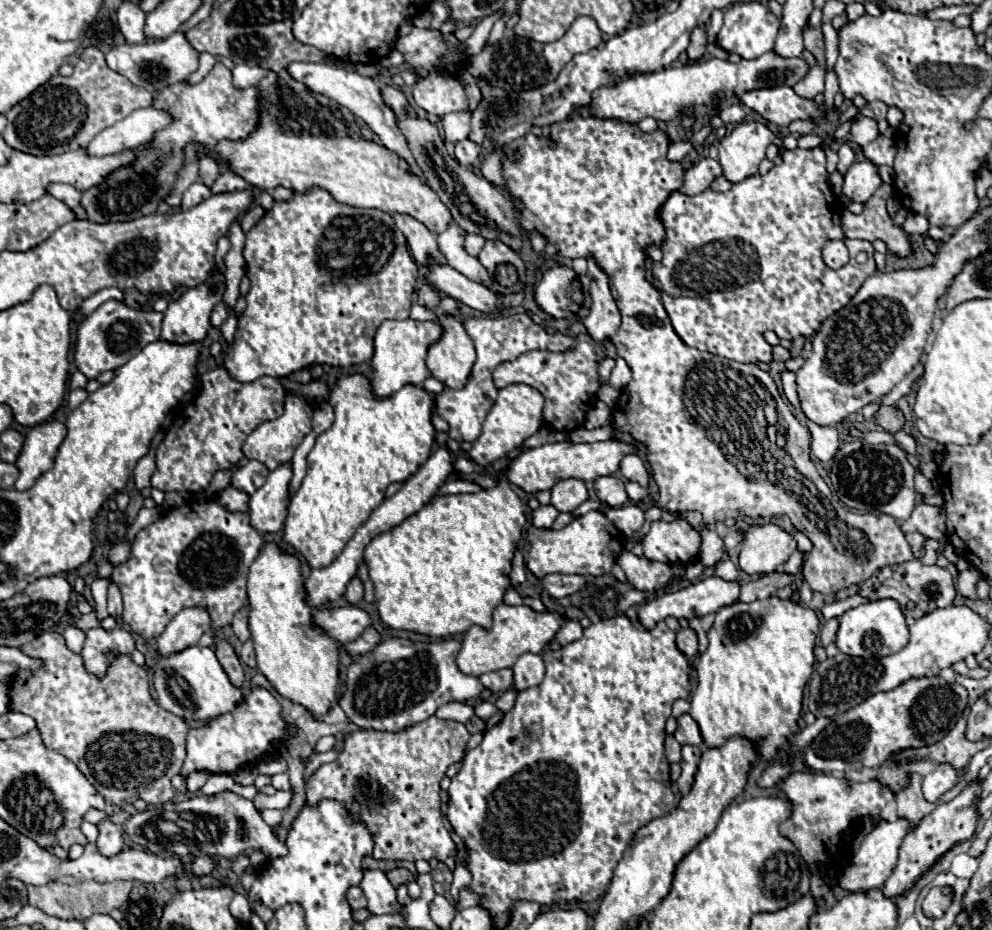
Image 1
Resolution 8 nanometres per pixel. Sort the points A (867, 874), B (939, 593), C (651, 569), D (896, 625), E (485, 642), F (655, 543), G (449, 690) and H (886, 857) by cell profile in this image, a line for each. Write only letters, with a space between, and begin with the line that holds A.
A H
B
C
D
E
F
G

